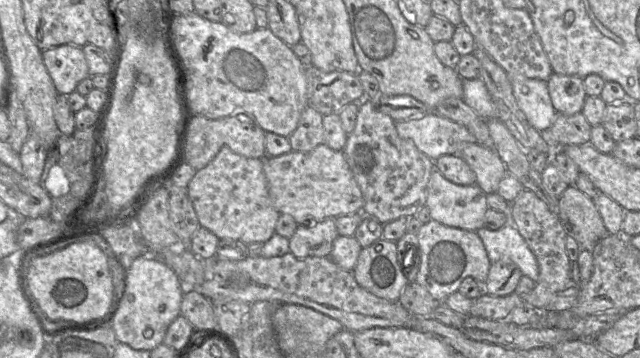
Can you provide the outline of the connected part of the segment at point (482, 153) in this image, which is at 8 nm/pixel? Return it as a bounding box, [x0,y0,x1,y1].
[459,143,508,194]

